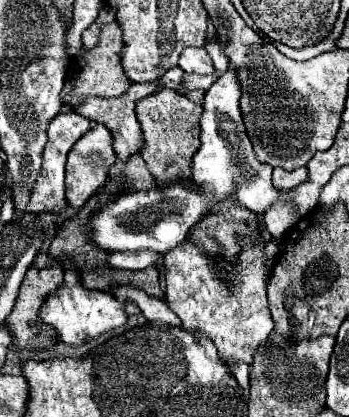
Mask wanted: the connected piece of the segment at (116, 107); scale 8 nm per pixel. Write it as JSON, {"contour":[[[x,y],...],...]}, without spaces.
{"contour":[[[133,83],[131,89],[127,89],[127,93],[123,93],[123,97],[109,97],[109,99],[101,99],[101,97],[91,97],[85,99],[75,111],[89,117],[91,121],[103,123],[109,127],[109,131],[113,133],[113,143],[115,143],[115,151],[119,155],[121,161],[129,161],[131,155],[139,155],[143,149],[143,133],[141,127],[137,125],[137,117],[135,117],[135,101],[139,101],[141,97],[147,97],[149,93],[155,93],[155,89],[159,89],[159,85],[151,85],[151,83]]]}

